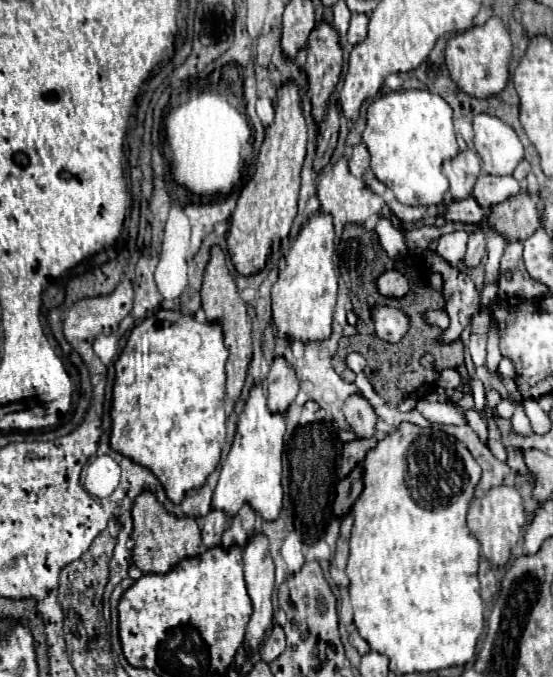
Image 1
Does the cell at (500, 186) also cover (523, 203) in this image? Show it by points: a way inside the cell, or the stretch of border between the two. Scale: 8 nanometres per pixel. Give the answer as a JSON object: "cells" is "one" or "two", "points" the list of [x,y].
{"cells":"two","points":[[489,209],[518,195],[524,188]]}

